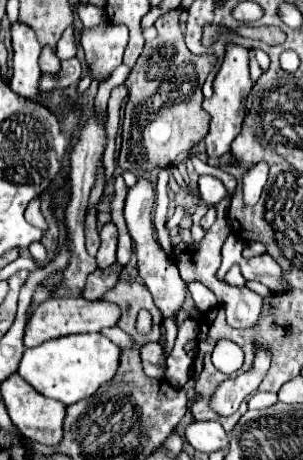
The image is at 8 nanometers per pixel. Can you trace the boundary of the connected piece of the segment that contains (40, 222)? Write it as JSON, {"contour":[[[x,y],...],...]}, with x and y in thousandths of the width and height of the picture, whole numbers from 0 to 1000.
{"contour":[[[122,433],[122,437],[102,437],[102,446],[96,446],[89,459],[83,459],[83,476],[89,476],[89,485],[102,485],[109,493],[122,493],[122,498],[135,498],[142,507],[155,507],[155,485],[149,485],[149,472],[142,472],[142,463],[135,463],[135,454],[129,454],[129,433]]]}

